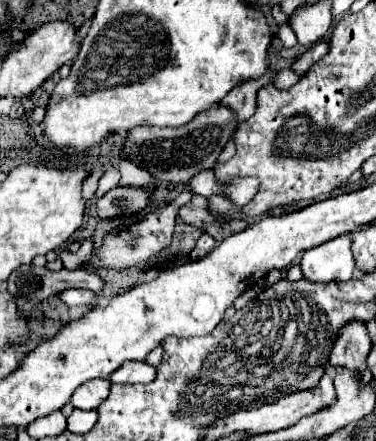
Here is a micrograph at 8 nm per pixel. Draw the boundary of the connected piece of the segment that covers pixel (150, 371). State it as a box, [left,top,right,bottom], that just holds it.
[109,362,157,384]

